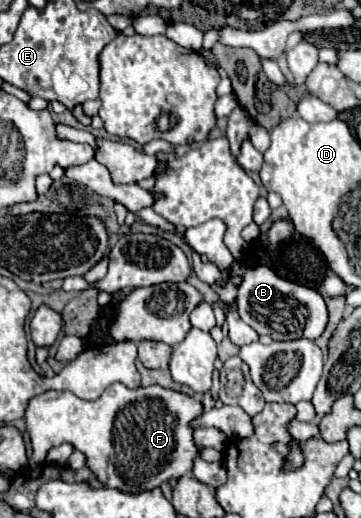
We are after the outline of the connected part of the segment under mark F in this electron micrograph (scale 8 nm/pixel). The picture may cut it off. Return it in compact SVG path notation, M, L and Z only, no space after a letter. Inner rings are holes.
M113 383L97 401L83 401L69 391L47 391L33 397L25 411L27 431L33 445L31 465L41 465L51 447L71 443L75 451L85 455L87 469L103 487L133 495L135 491L153 491L163 483L173 483L183 475L193 473L193 459L201 457L201 447L193 437L193 419L201 415L201 401L159 385L127 389L121 383ZM119 411L123 411L121 439L117 437L115 429Z

